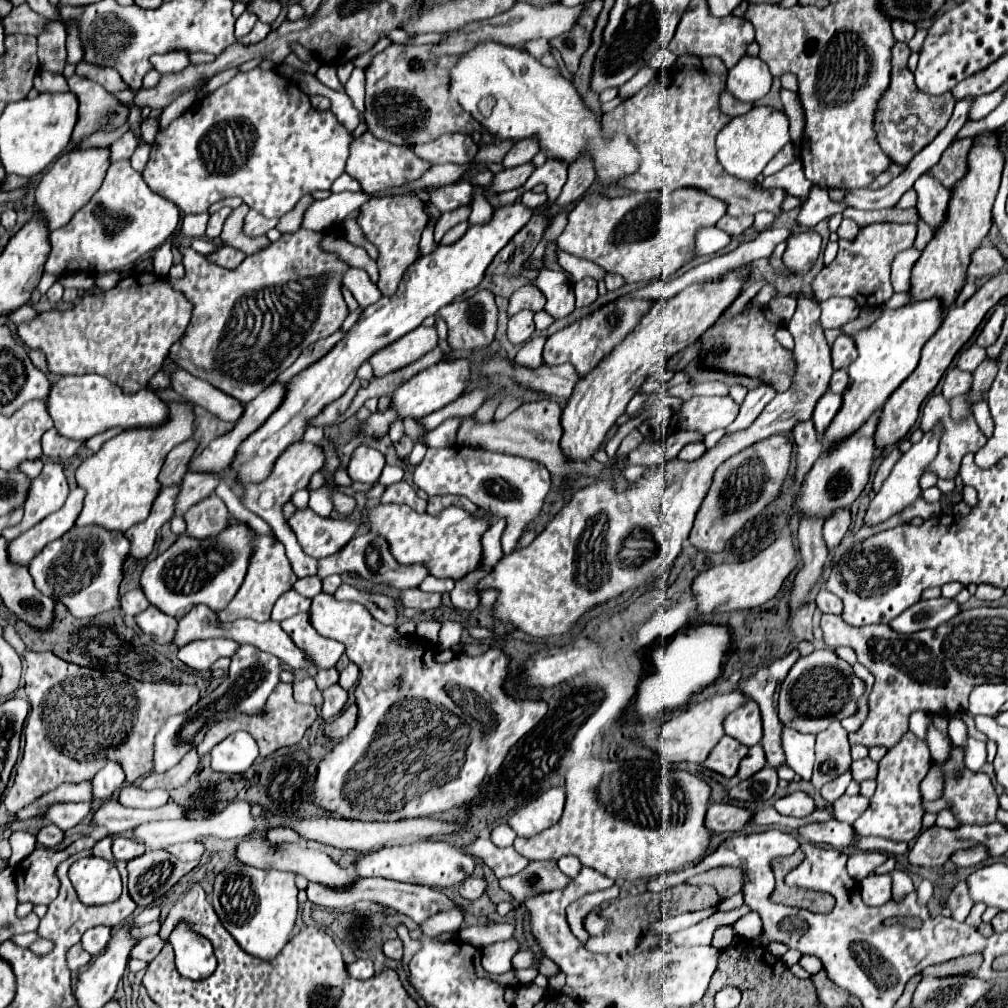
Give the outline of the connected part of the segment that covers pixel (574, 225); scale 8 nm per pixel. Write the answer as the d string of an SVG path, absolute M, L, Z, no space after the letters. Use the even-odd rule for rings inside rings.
M675 190L673 194L669 192L633 192L629 196L617 196L617 198L607 198L603 194L587 194L585 198L581 198L581 202L577 202L577 206L573 206L573 210L569 212L567 216L567 226L565 230L561 232L561 236L557 238L557 246L577 258L585 258L585 260L591 260L595 264L599 264L605 272L613 272L613 274L619 274L625 282L639 282L639 280L651 280L651 278L657 278L657 276L671 276L675 274L685 262L689 262L693 258L693 238L695 238L695 232L703 226L715 226L715 222L725 216L725 202L719 202L717 198L709 198L707 194L701 194L697 190Z

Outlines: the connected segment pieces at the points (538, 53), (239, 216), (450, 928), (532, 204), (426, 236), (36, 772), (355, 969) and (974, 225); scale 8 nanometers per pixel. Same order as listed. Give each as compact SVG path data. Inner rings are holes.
M541 38L541 40L529 40L529 42L525 42L523 46L525 46L527 52L533 54L535 58L541 58L541 56L549 50L549 42L547 42L545 38Z
M241 204L239 208L235 208L231 214L229 214L229 218L225 220L225 226L223 226L223 232L221 232L221 240L223 240L223 244L227 244L227 246L233 246L233 248L237 248L237 250L241 250L241 252L245 252L247 256L249 254L253 254L253 252L257 252L257 248L265 248L265 246L269 246L271 242L267 240L267 236L247 236L245 232L243 232L243 220L245 220L245 216L249 212L249 206L245 206L245 204Z
M449 908L449 910L437 912L431 918L423 920L421 922L421 932L425 936L439 936L443 932L457 932L461 928L461 924L463 924L461 912L455 910L455 908Z
M527 190L527 192L521 196L521 200L523 200L523 204L525 204L527 208L537 208L537 206L541 206L541 204L547 202L545 194L535 194L533 190Z
M425 226L425 230L423 230L423 234L421 234L421 256L423 254L429 254L429 252L433 252L433 248L437 248L437 244L433 242L433 228L431 226Z
M13 626L5 628L5 640L27 660L25 694L31 704L23 728L25 732L23 758L17 764L11 788L3 794L3 802L11 814L17 814L21 808L39 800L43 794L55 790L63 782L79 784L91 780L109 760L121 764L129 784L133 784L139 778L145 778L151 772L153 738L161 728L161 722L165 722L169 714L181 714L189 710L199 700L199 690L197 686L191 684L137 682L133 678L127 678L125 674L73 666L49 652L29 652L25 650L25 646L21 646L21 638L17 638Z
M357 960L353 964L347 966L349 976L357 978L357 980L367 980L373 976L373 962L371 960Z
M997 130L977 134L973 140L973 148L969 150L967 174L951 190L945 222L935 230L933 240L921 252L921 258L913 268L913 286L909 290L911 302L939 296L941 302L945 302L945 306L953 306L957 294L961 292L967 280L965 270L969 266L969 252L981 246L983 238L991 228L991 208L999 190L1003 166L1005 154L999 150Z

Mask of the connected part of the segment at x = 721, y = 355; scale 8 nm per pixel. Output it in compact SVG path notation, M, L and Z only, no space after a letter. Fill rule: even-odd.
M749 302L737 316L715 324L701 336L701 340L697 342L699 354L701 354L699 368L749 376L749 378L755 378L759 382L773 386L777 394L785 392L789 388L789 382L793 376L793 358L775 340L777 329L777 326L773 326L765 318L763 308Z

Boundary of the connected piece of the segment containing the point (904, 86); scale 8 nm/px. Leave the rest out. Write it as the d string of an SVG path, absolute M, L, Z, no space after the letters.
M897 42L893 46L891 86L885 92L885 96L881 98L879 112L875 118L875 132L877 132L879 146L895 164L901 164L901 166L907 166L909 160L919 150L923 150L947 126L953 106L955 106L951 92L945 96L929 96L929 94L921 94L921 90L917 90L913 72L909 72L909 68L907 68L909 54L911 52L909 52L907 44Z

